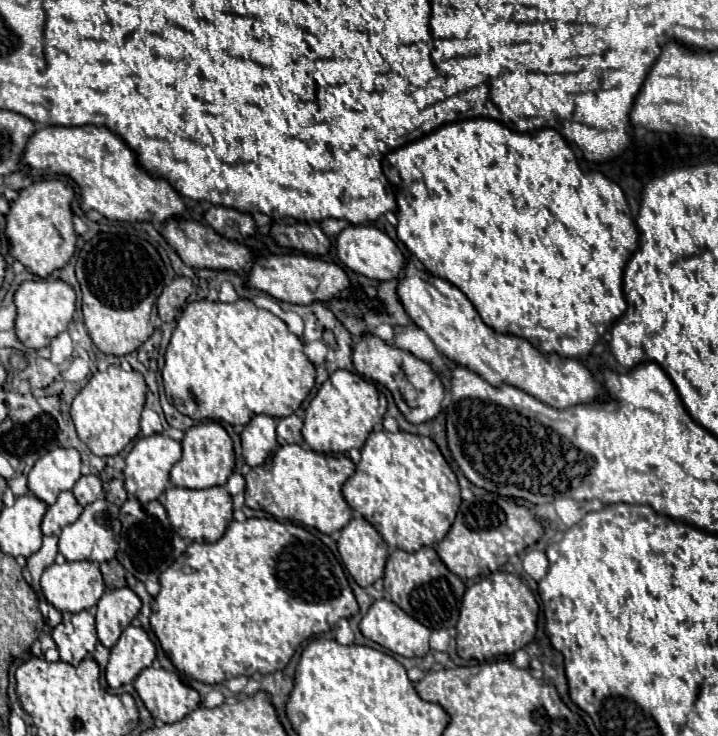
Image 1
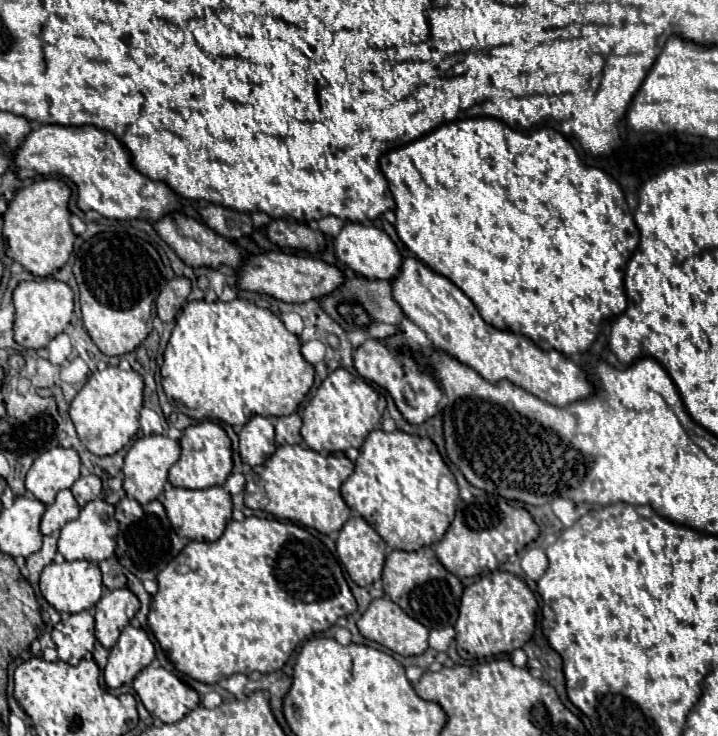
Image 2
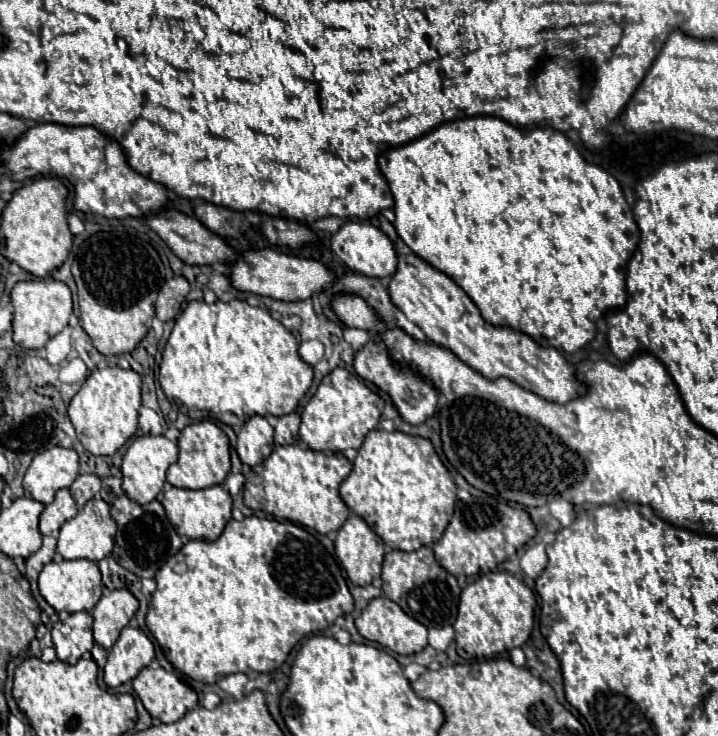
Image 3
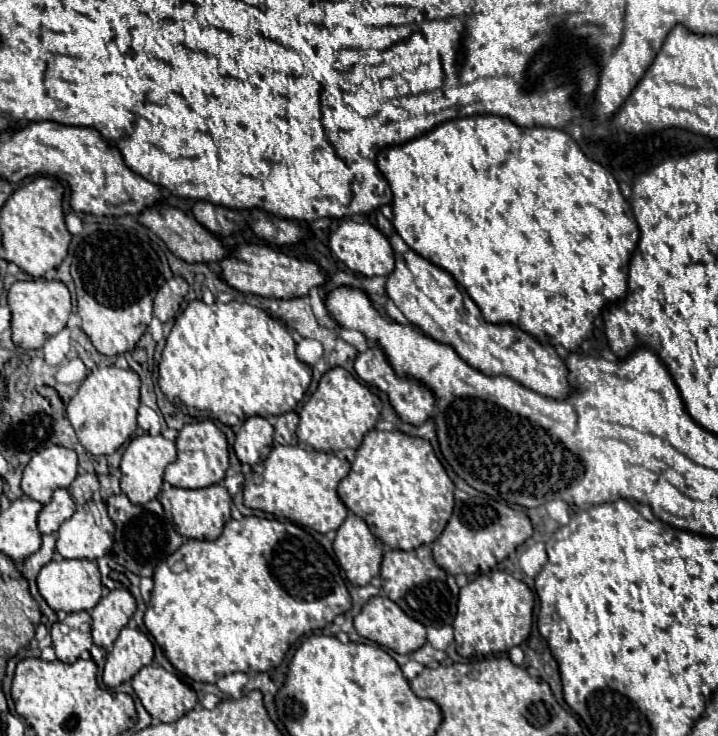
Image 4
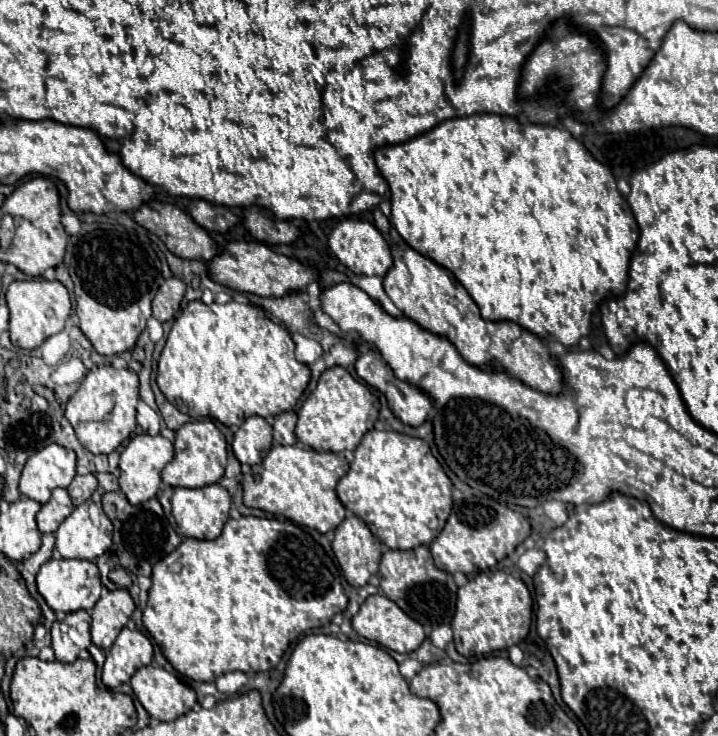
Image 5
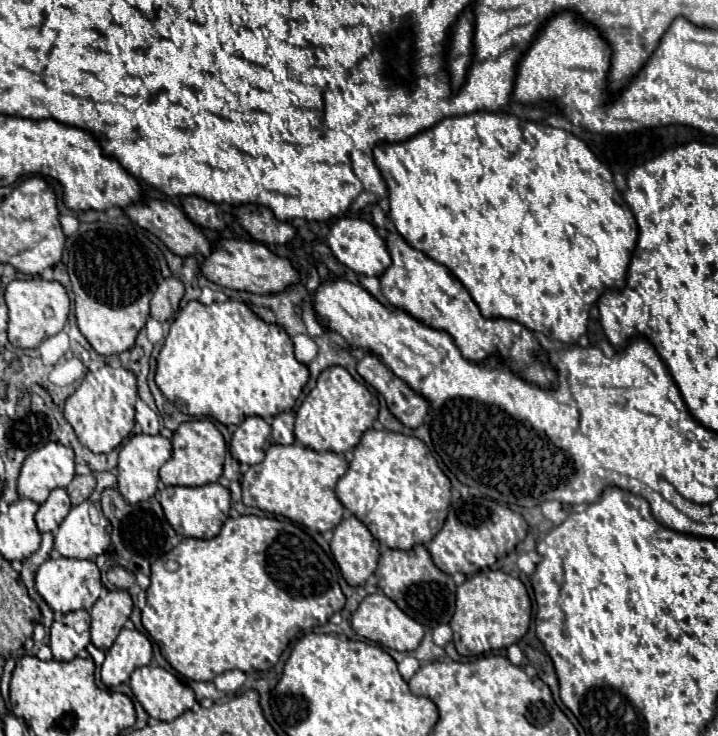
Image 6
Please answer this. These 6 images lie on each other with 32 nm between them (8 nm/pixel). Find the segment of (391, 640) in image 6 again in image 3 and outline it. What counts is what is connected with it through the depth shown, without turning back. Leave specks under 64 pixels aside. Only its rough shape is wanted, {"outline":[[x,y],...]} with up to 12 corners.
{"outline":[[386,596],[354,620],[366,640],[404,656],[428,644],[426,628]]}

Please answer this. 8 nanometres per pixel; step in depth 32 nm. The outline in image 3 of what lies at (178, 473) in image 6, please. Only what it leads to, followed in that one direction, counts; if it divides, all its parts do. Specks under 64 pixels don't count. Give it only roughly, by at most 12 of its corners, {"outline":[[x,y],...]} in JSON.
{"outline":[[210,420],[188,424],[166,480],[178,488],[222,484],[228,436]]}

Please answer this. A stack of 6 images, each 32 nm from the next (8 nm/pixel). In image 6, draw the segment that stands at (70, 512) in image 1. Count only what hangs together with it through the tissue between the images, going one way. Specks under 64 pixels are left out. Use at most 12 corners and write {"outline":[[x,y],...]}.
{"outline":[[56,488],[36,512],[40,532],[54,532],[70,512],[66,490]]}

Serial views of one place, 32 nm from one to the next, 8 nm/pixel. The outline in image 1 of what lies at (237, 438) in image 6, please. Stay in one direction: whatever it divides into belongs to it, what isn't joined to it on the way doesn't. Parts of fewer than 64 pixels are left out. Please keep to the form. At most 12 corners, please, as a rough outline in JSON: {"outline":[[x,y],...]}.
{"outline":[[252,416],[242,434],[242,456],[260,466],[274,456],[276,424]]}

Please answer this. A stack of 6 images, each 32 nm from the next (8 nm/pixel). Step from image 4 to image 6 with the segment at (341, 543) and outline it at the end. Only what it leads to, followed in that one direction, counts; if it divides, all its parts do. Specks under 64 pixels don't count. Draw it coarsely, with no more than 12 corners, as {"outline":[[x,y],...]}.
{"outline":[[356,516],[334,528],[330,550],[350,586],[374,574],[378,540]]}

